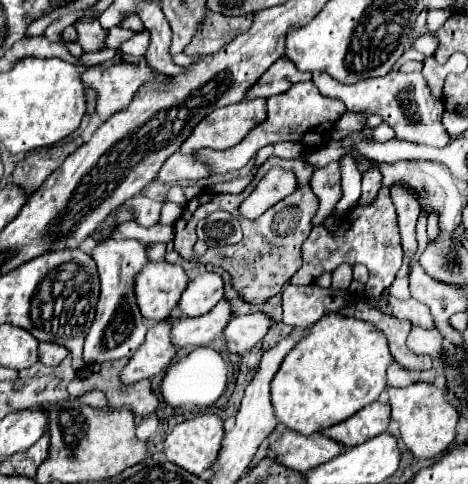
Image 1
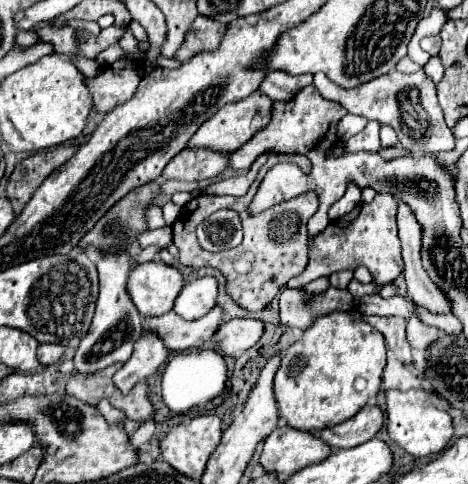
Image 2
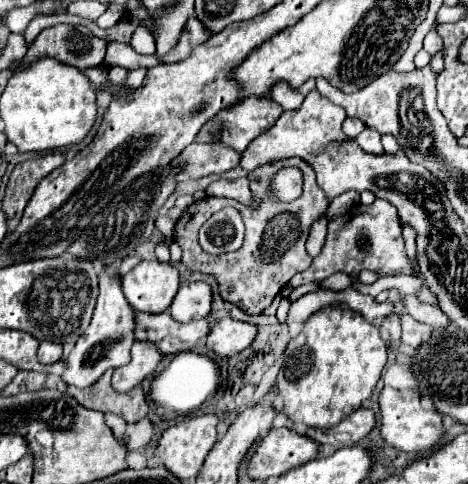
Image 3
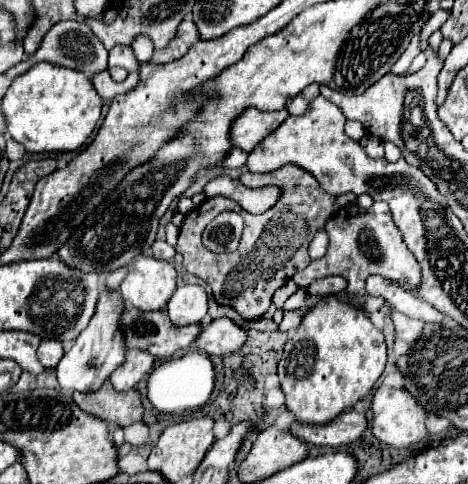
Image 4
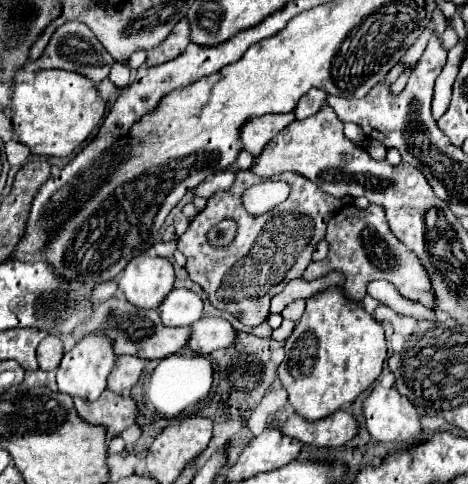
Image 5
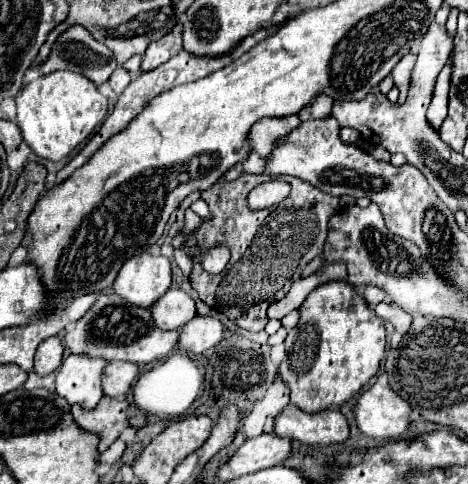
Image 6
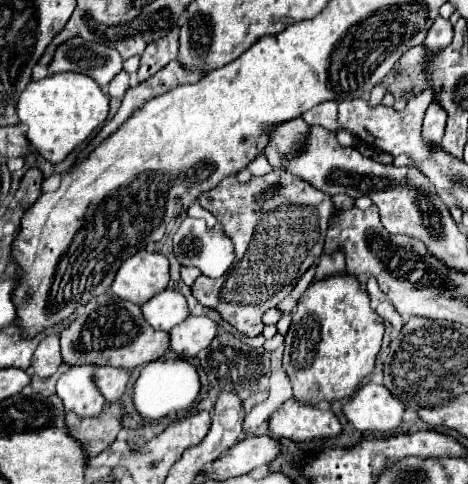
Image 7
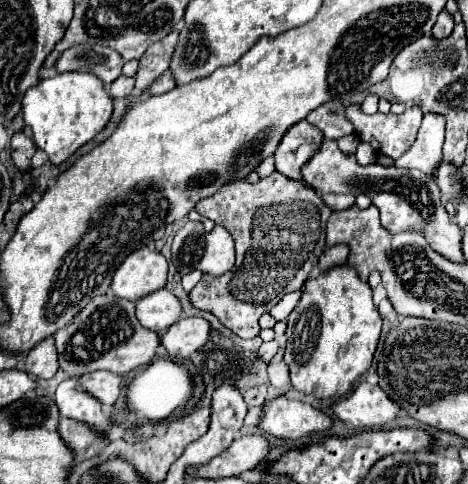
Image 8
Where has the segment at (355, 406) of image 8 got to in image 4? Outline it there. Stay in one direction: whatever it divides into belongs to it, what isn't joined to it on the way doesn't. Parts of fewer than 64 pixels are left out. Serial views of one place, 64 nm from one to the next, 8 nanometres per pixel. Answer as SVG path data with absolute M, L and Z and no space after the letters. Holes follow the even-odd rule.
M380 386L372 398L372 432L374 436L394 448L408 448L408 450L422 450L428 446L430 434L426 430L426 408L416 402L416 398L408 390L396 390L388 386Z

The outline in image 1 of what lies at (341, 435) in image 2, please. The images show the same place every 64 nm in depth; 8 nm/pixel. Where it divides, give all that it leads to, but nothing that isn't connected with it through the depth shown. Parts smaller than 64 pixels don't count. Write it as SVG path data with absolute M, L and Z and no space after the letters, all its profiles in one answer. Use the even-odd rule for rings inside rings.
M372 402L362 410L358 410L354 416L346 418L344 422L324 430L324 434L342 442L344 446L356 446L386 432L390 422L392 418L390 418L388 404Z

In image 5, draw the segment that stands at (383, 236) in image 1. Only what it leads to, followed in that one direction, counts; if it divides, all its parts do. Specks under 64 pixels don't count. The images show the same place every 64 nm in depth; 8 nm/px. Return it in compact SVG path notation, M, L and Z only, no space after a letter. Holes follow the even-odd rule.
M370 204L366 210L360 210L356 206L344 206L332 220L328 222L326 241L330 244L330 252L322 262L310 262L304 270L304 280L316 280L320 276L326 276L328 272L342 272L346 278L346 296L354 302L360 302L366 296L366 284L376 278L384 278L392 282L398 292L410 300L420 300L424 306L434 310L432 304L432 286L430 278L416 258L414 252L410 252L396 236L392 236L392 230L388 228L386 212L384 208Z

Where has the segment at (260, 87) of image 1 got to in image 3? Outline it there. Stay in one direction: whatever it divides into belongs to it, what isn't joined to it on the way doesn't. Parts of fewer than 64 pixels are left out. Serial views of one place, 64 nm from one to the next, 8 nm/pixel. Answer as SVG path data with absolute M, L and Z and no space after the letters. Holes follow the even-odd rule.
M306 80L300 88L288 88L288 84L272 86L272 100L276 100L282 108L298 108L304 96L314 88L314 80Z

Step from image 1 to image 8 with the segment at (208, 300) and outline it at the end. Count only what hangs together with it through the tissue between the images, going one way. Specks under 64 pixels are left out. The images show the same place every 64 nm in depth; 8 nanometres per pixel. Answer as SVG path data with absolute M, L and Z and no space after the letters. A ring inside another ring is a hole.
M168 288L152 292L136 302L136 316L140 324L158 334L164 334L172 324L176 324L180 314L182 304Z

